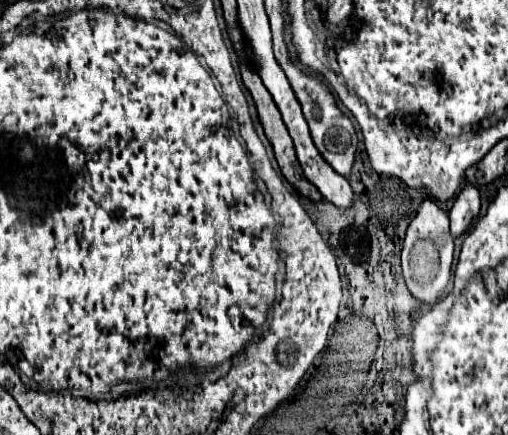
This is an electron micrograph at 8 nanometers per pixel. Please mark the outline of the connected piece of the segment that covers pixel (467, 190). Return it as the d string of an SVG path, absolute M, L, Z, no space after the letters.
M466 184L456 196L454 206L450 210L450 234L454 238L462 236L472 224L472 220L478 216L478 212L480 212L480 194L474 186Z

